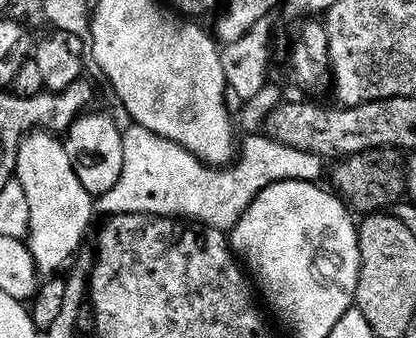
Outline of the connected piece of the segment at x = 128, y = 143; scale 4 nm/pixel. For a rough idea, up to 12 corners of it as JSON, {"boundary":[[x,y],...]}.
{"boundary":[[137,124],[101,217],[176,211],[229,233],[263,189],[317,154],[253,133],[212,168]]}

